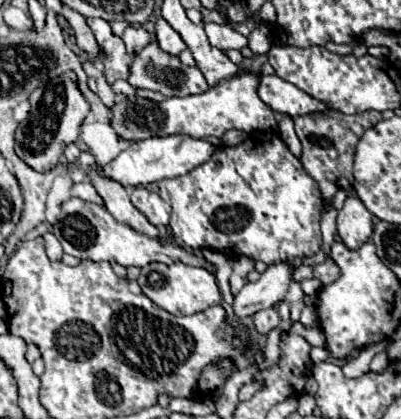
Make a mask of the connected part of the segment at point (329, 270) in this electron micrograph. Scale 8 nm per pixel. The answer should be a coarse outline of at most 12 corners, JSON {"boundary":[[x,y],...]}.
{"boundary":[[333,258],[315,266],[313,274],[321,284],[333,284],[339,278]]}

